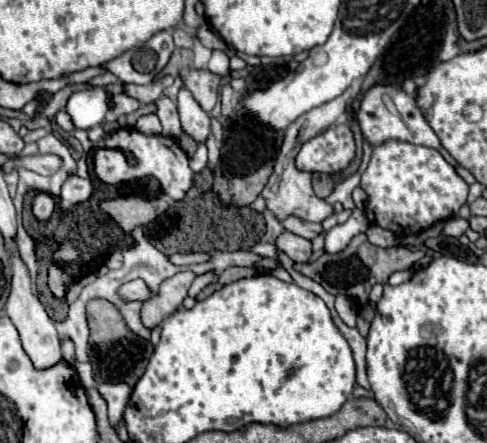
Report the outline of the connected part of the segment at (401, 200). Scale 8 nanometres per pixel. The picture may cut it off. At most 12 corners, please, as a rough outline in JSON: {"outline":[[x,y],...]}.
{"outline":[[388,140],[362,174],[396,236],[454,218],[468,184],[434,148]]}

